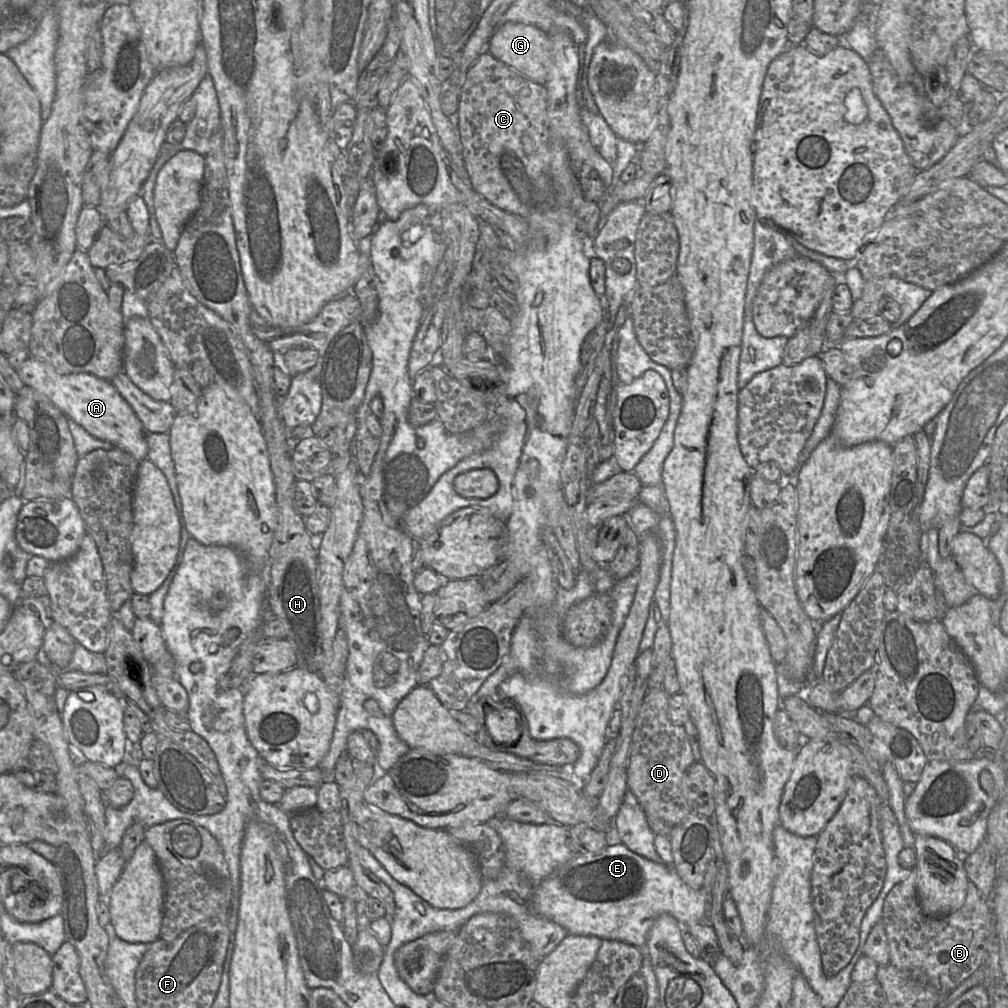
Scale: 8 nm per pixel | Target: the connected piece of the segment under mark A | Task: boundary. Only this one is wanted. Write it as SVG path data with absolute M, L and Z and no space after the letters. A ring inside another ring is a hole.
M29 356L16 371L25 386L48 397L60 411L88 433L129 452L139 462L147 459L147 432L133 408L111 382L89 373L62 375L33 356Z

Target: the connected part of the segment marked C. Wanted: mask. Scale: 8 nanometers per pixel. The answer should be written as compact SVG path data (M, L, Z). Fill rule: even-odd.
M489 51L482 52L467 71L460 91L456 113L464 162L472 187L496 207L528 218L554 209L566 209L575 215L578 235L594 238L602 228L598 203L585 198L579 178L570 166L567 150L549 130L547 119L547 91L543 84L536 83L502 61ZM529 134L535 144L535 152L526 154L522 136Z

